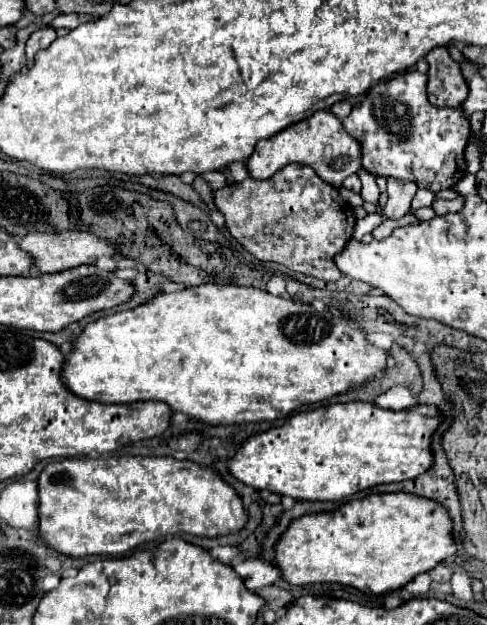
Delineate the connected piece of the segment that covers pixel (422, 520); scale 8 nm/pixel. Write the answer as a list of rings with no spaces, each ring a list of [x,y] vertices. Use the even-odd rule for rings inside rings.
[[[372,493],[336,511],[292,519],[274,545],[274,565],[290,585],[342,583],[386,595],[456,553],[450,529],[450,517],[436,501],[410,493]]]

